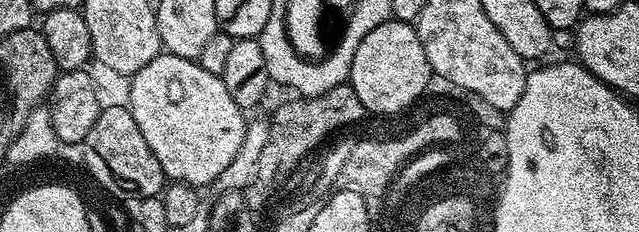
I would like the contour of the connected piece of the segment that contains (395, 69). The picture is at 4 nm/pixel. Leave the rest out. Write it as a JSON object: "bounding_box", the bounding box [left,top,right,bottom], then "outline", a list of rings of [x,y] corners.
{"bounding_box":[349,17,430,117],"outline":[[[392,17],[377,25],[377,29],[357,45],[349,82],[357,97],[361,97],[364,112],[376,111],[379,115],[392,117],[396,108],[411,107],[427,91],[430,67],[418,30],[412,24]]]}

